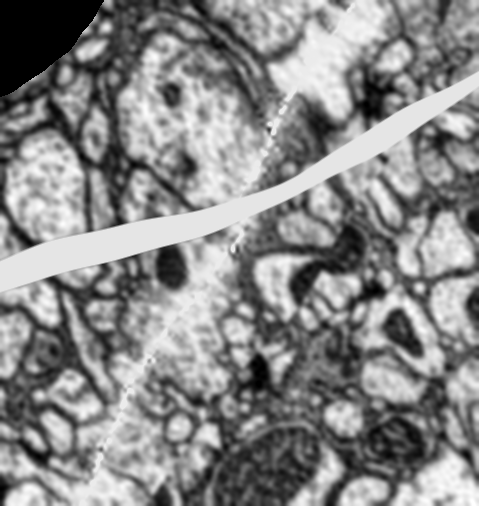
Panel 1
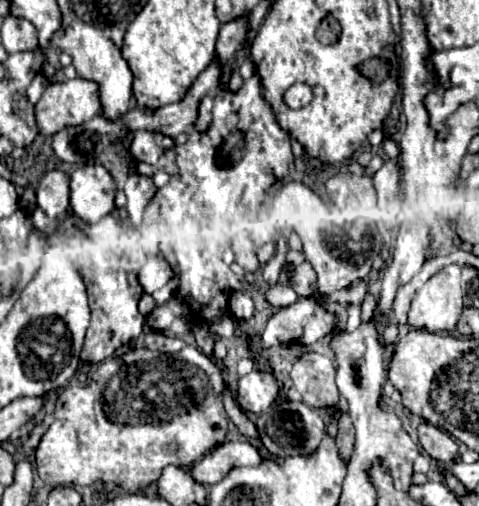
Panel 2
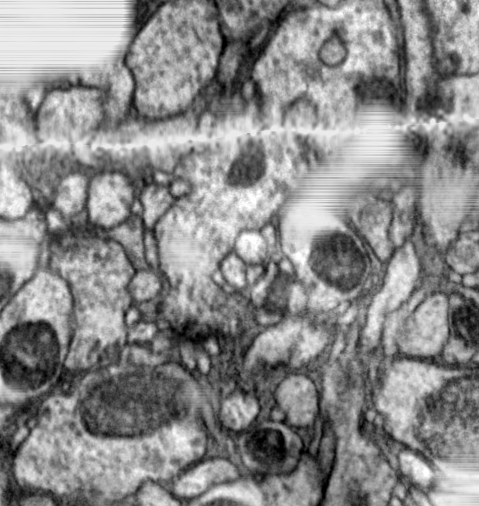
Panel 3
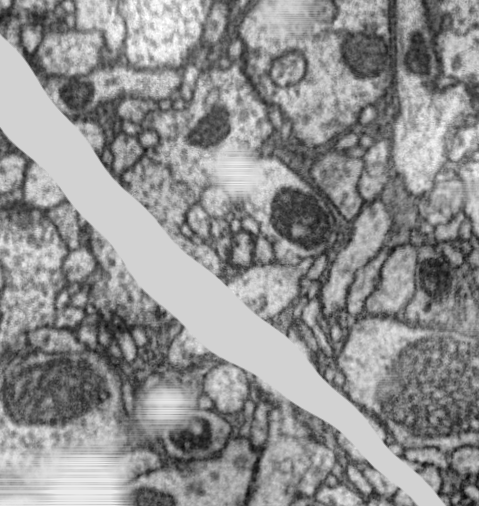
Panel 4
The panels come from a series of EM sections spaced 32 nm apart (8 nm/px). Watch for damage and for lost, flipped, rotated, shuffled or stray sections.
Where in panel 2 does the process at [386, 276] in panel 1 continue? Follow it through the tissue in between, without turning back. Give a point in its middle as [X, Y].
[369, 306]

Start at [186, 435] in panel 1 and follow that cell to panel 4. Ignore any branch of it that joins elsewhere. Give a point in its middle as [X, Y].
[79, 264]

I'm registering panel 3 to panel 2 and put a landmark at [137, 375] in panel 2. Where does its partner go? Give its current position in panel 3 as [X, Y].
[120, 386]

